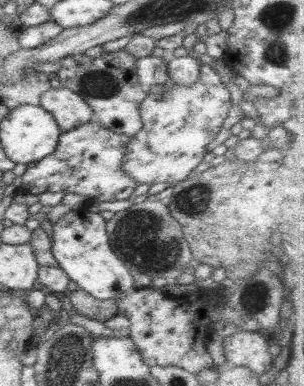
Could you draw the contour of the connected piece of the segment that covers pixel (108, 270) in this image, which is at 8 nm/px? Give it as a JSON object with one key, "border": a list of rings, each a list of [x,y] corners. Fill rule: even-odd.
{"border":[[[88,205],[78,210],[69,210],[53,223],[52,252],[57,266],[65,271],[82,291],[99,300],[115,299],[121,293],[135,288],[132,271],[113,253],[109,245],[106,221],[99,212],[93,213]]]}

